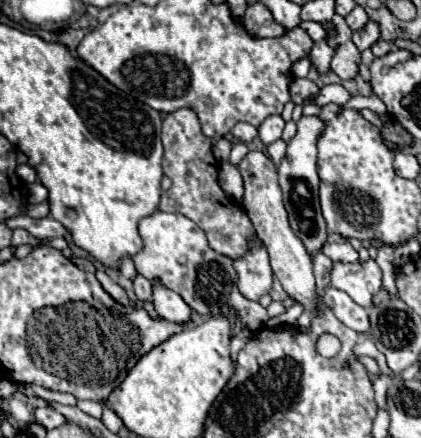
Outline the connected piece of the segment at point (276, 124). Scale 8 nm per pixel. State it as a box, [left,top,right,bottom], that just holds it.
[258,116,284,144]

